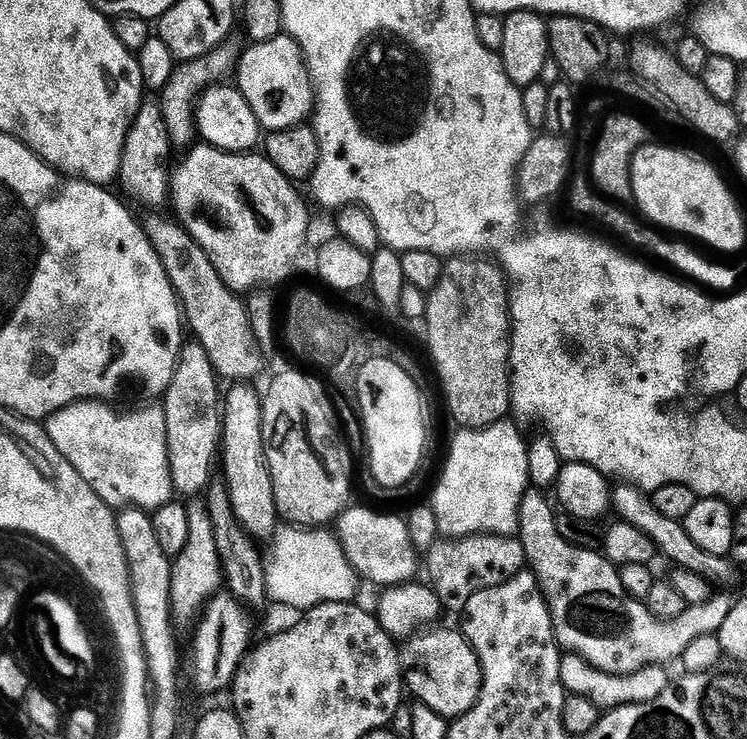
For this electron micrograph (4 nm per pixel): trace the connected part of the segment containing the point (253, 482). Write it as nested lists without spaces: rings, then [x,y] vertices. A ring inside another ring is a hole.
[[[232,386],[226,392],[226,403],[222,408],[223,439],[222,464],[228,471],[226,485],[232,499],[233,514],[239,527],[252,538],[275,533],[278,527],[274,486],[268,473],[264,457],[262,438],[262,398],[252,386]]]

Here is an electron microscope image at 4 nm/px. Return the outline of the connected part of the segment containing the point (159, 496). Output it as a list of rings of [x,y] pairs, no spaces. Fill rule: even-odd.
[[[80,400],[48,417],[46,431],[58,454],[82,474],[94,494],[109,506],[120,504],[157,510],[174,500],[166,418],[163,407],[144,406],[141,409],[141,412],[128,412],[132,410],[117,410],[95,400]]]

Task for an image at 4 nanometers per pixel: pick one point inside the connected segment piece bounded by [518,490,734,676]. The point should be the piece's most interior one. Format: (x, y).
(593, 617)

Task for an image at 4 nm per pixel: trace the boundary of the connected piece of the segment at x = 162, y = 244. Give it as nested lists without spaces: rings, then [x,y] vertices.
[[[156,208],[144,211],[146,212],[140,216],[141,228],[147,240],[154,246],[170,278],[176,298],[180,301],[183,319],[194,340],[209,355],[213,369],[221,381],[252,382],[264,368],[265,353],[251,328],[245,301],[228,288],[226,282],[222,282],[206,250],[202,250],[198,242],[194,242],[194,238],[185,231],[179,221],[173,217],[168,218],[160,213],[163,211]]]

